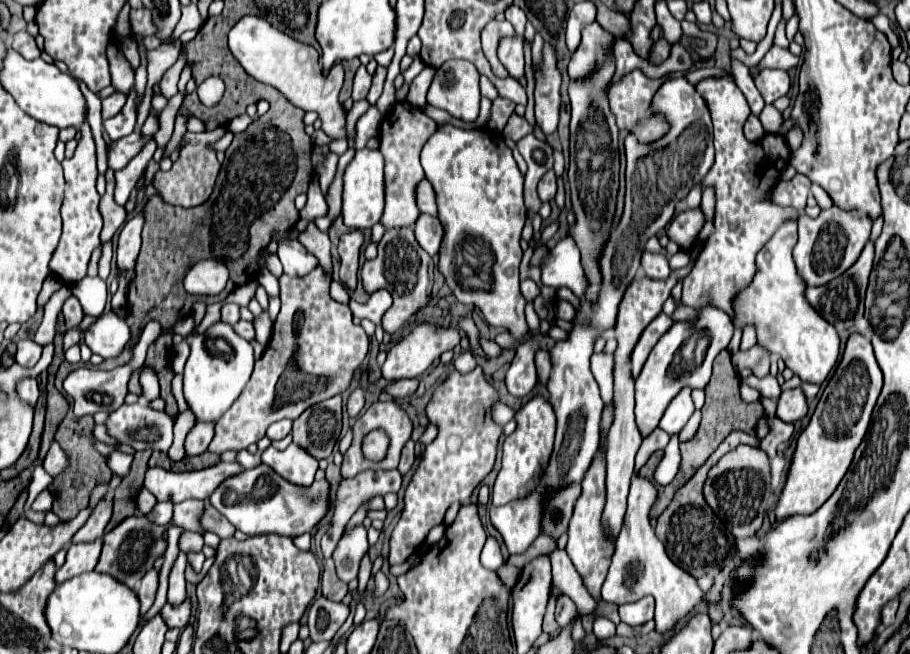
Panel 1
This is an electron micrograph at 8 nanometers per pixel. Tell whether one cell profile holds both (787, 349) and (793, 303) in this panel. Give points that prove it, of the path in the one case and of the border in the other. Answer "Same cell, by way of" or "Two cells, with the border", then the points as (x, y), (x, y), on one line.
Same cell, by way of (793, 326)

